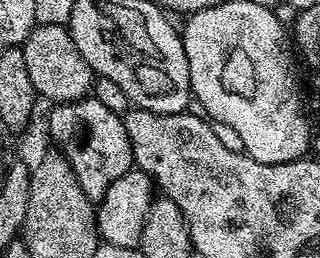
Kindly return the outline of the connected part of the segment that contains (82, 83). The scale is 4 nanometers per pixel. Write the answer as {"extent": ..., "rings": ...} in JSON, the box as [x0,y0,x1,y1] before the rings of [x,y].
{"extent":[22,23,94,104],"rings":[[[36,23],[22,44],[26,57],[26,73],[34,81],[34,89],[41,100],[49,99],[49,104],[73,103],[85,98],[91,92],[94,82],[89,56],[76,44],[76,36],[67,26]]]}

